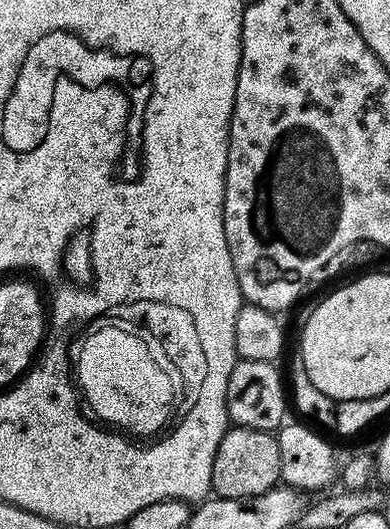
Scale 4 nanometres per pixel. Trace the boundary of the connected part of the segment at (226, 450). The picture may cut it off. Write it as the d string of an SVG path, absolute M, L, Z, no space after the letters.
M232 426L224 434L222 442L218 442L218 450L214 454L212 492L219 498L235 500L266 494L281 483L281 470L282 454L272 432Z

